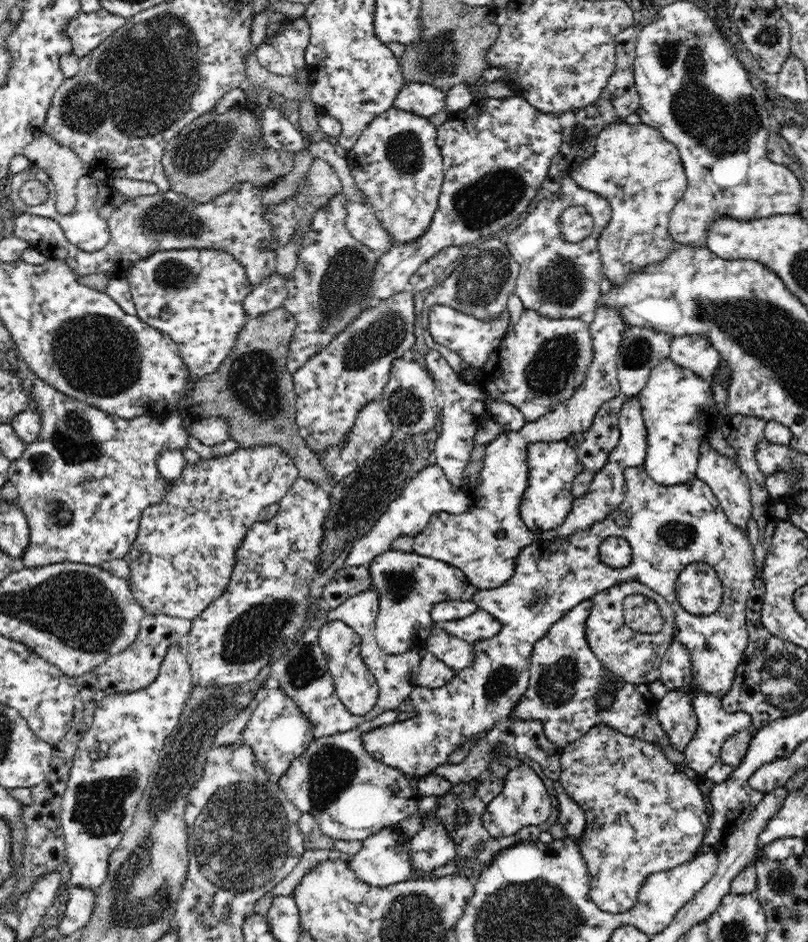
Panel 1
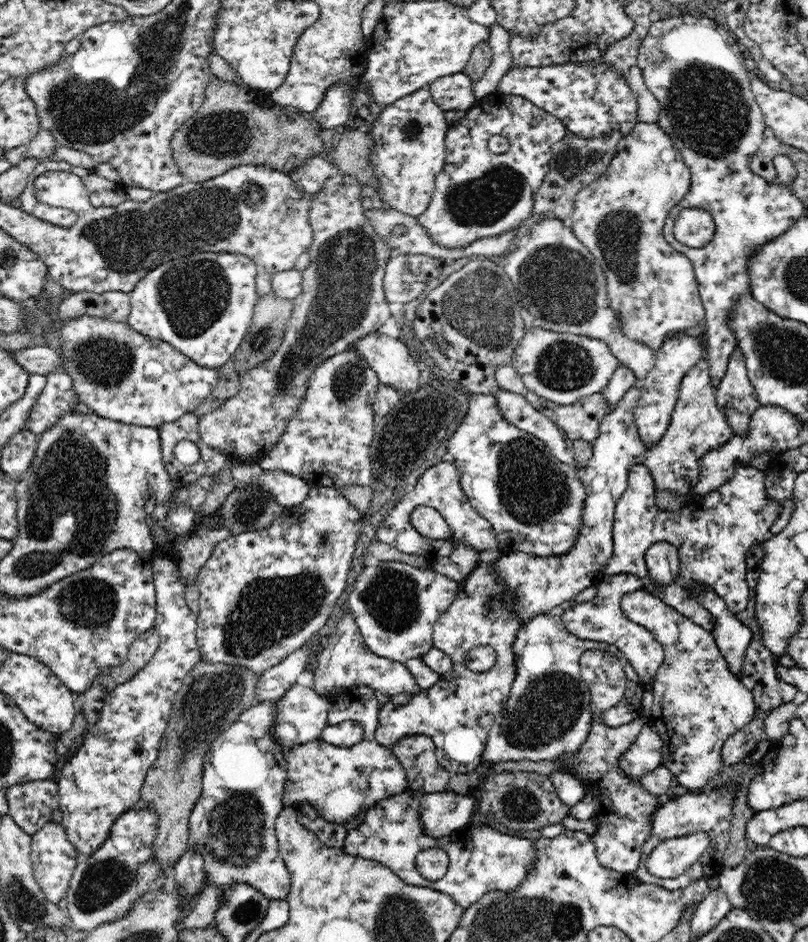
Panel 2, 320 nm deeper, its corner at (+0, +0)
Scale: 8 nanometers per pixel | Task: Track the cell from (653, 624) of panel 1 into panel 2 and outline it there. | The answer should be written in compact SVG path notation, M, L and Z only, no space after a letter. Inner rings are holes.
M645 589L635 590L622 596L620 606L625 620L640 628L648 629L664 649L663 664L650 682L654 704L648 722L656 729L663 742L661 765L668 768L676 777L678 784L688 789L688 792L702 792L708 780L722 772L725 764L722 763L720 754L724 743L735 732L754 720L756 703L753 701L753 694L740 682L738 676L729 672L727 662L718 650L711 632L666 605L660 596Z

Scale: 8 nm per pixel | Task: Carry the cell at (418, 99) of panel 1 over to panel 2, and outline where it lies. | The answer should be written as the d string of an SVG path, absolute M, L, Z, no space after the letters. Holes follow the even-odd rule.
M459 72L437 78L429 84L430 94L436 105L444 112L447 110L465 110L476 106L472 79L466 73Z

